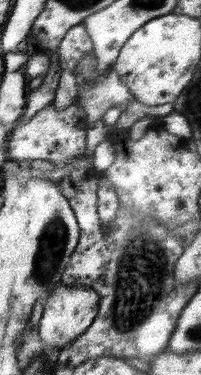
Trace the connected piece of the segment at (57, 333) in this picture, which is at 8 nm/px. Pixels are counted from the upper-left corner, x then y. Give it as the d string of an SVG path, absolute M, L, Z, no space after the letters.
M56 284L52 295L46 298L42 319L38 323L38 333L44 347L54 346L58 349L68 346L72 340L76 340L80 334L88 331L98 316L100 293L90 286L68 286L68 284Z

